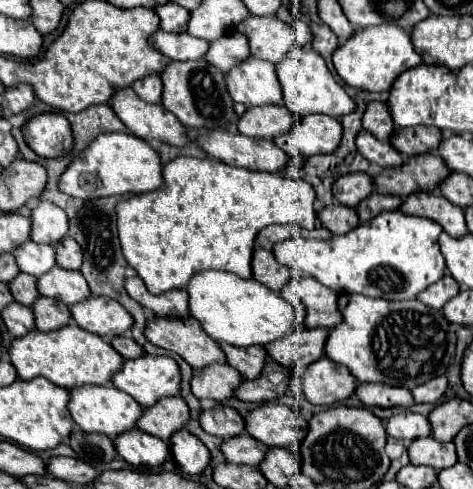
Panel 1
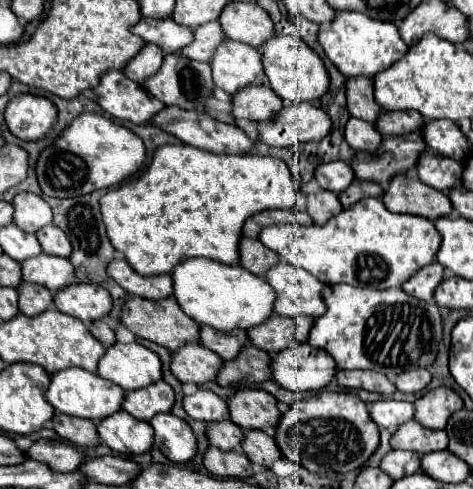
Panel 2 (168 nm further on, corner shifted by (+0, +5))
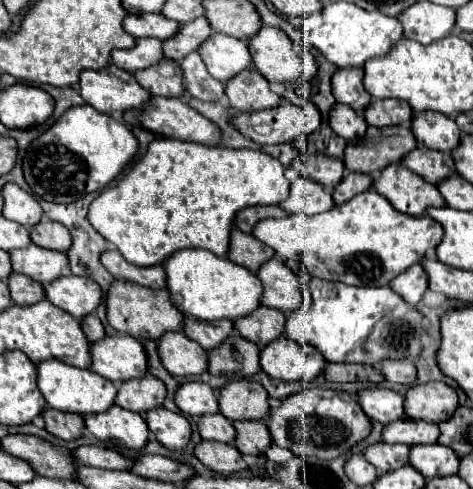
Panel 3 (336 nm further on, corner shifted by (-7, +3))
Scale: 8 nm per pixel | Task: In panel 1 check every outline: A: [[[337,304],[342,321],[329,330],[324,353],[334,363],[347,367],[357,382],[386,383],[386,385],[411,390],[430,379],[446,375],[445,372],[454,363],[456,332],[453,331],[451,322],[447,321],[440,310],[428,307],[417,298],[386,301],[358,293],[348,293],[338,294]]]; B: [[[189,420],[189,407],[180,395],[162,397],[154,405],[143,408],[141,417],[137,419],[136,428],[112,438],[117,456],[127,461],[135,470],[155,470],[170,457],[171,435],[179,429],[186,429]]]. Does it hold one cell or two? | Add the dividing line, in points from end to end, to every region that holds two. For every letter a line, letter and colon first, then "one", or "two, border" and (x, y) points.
A: one
B: two, border (136, 428), (140, 428), (146, 433), (161, 438), (168, 443)

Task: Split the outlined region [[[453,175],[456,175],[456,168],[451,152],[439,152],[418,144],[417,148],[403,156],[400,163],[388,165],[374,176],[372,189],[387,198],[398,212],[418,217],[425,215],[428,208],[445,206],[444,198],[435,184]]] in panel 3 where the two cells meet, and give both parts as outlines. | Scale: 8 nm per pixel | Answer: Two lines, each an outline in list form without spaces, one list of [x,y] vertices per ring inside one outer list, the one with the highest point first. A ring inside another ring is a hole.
[[[421,144],[407,152],[400,165],[409,168],[429,184],[438,184],[441,180],[456,175],[455,161],[451,152],[431,150]]]
[[[400,163],[388,165],[379,175],[374,176],[372,189],[387,198],[395,210],[414,217],[425,215],[428,208],[445,206],[444,198],[435,184],[425,182],[424,178]]]

